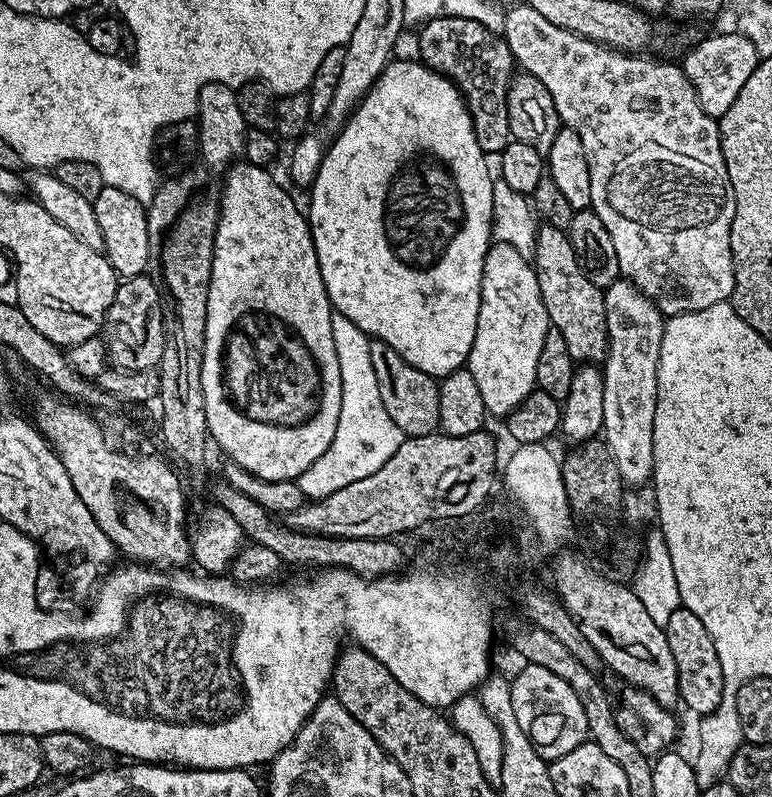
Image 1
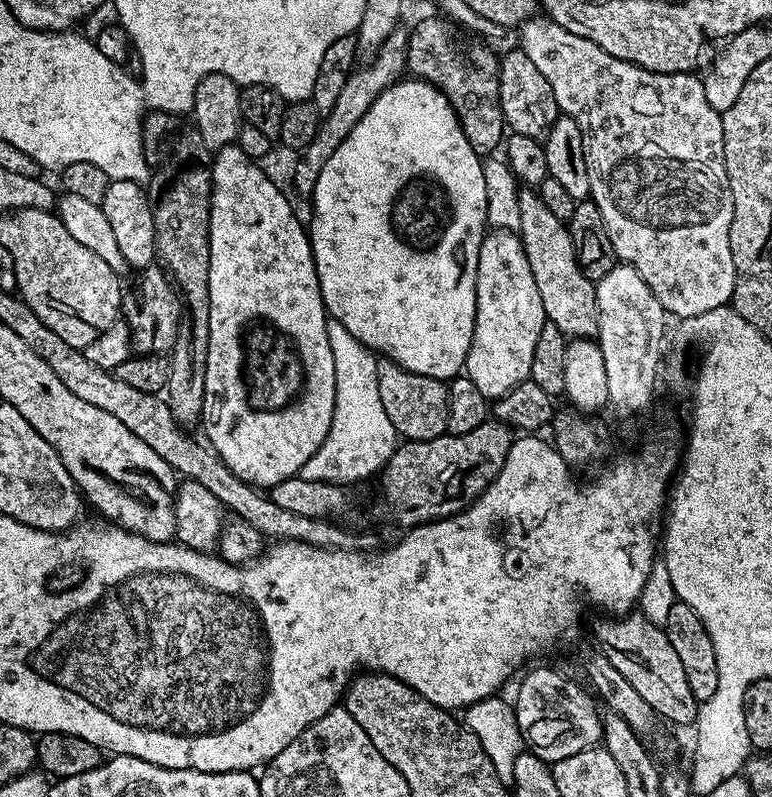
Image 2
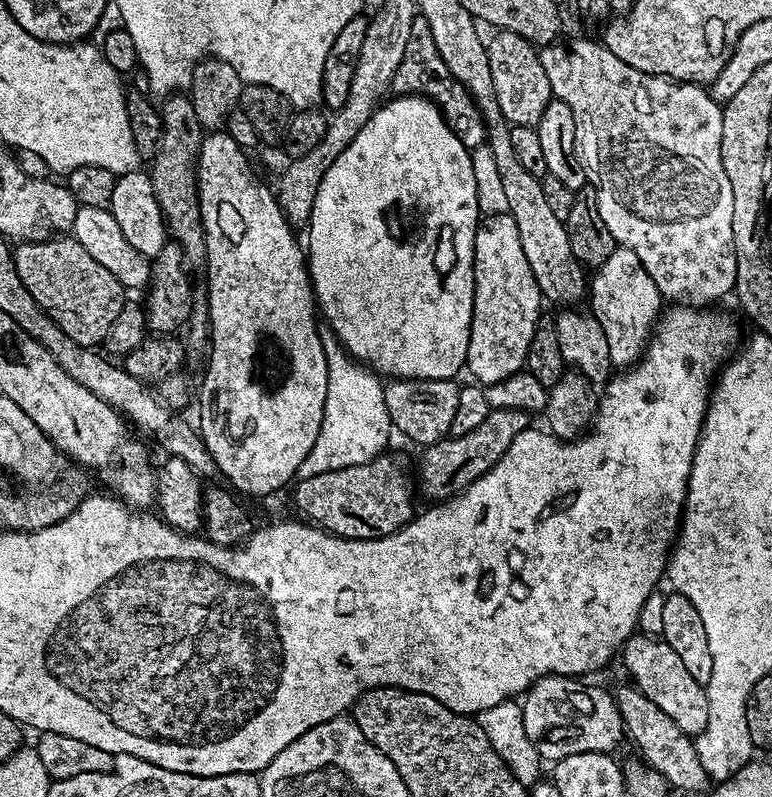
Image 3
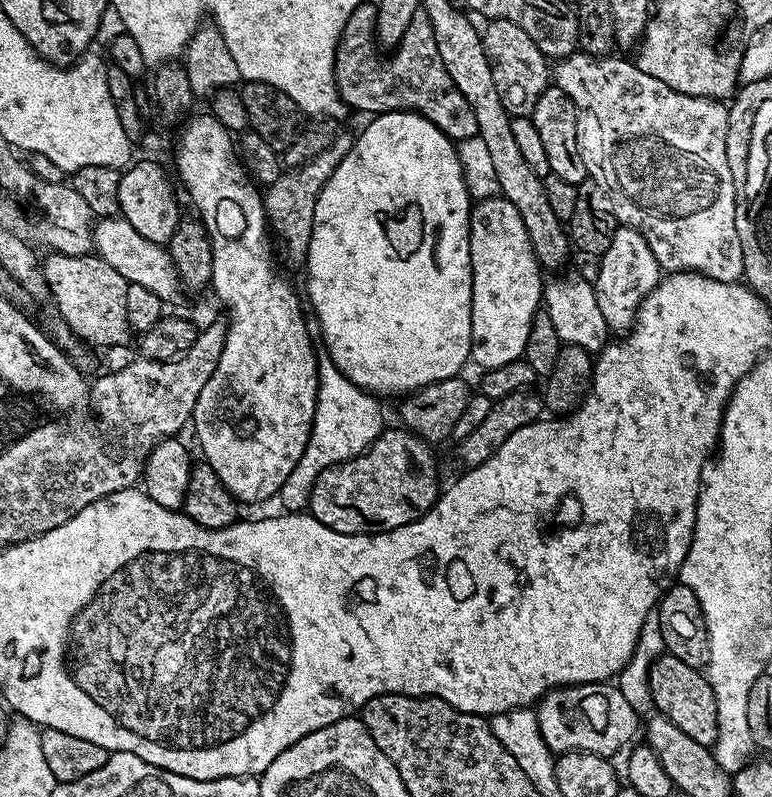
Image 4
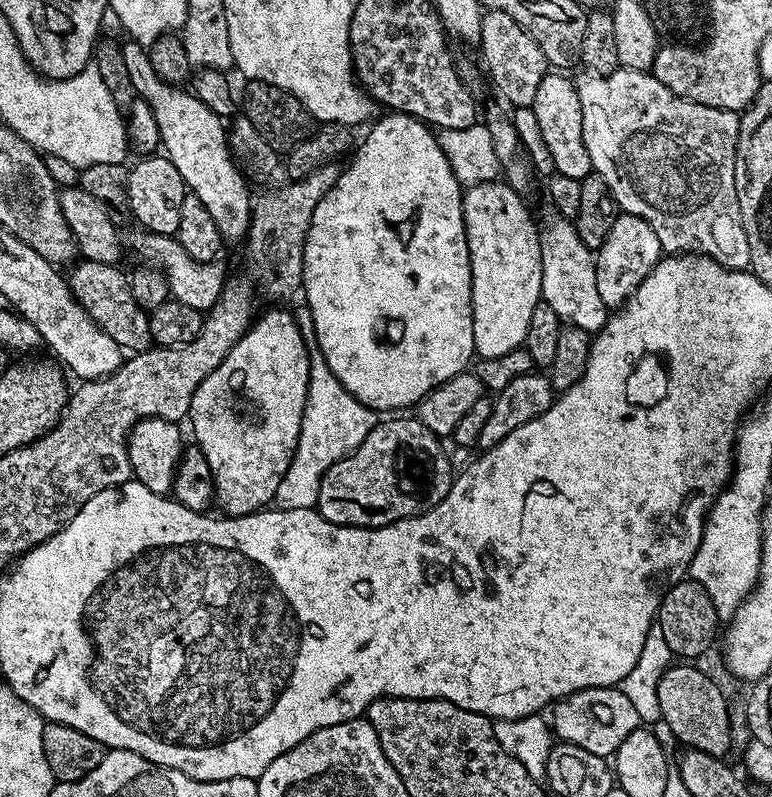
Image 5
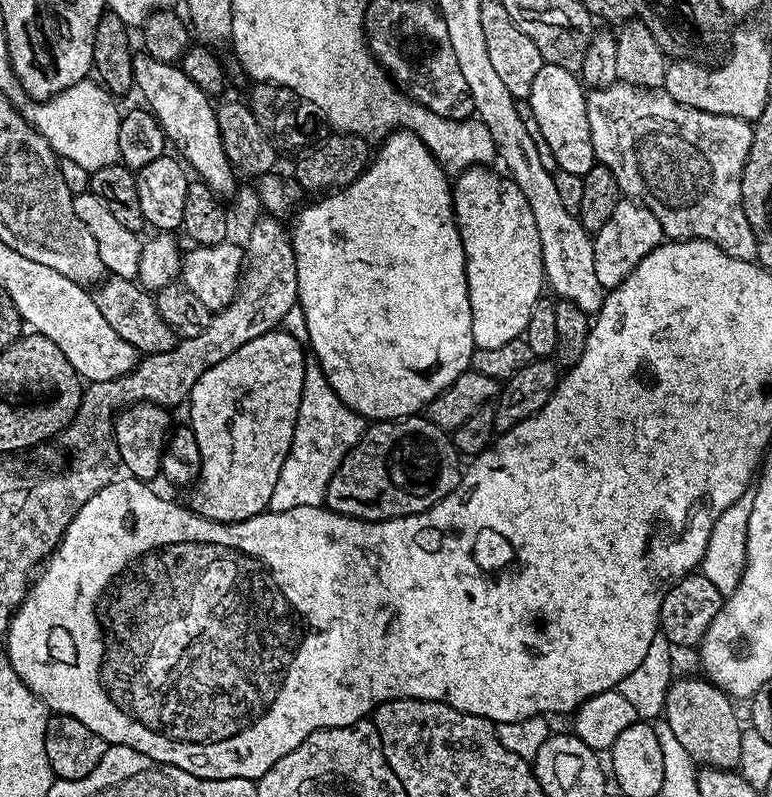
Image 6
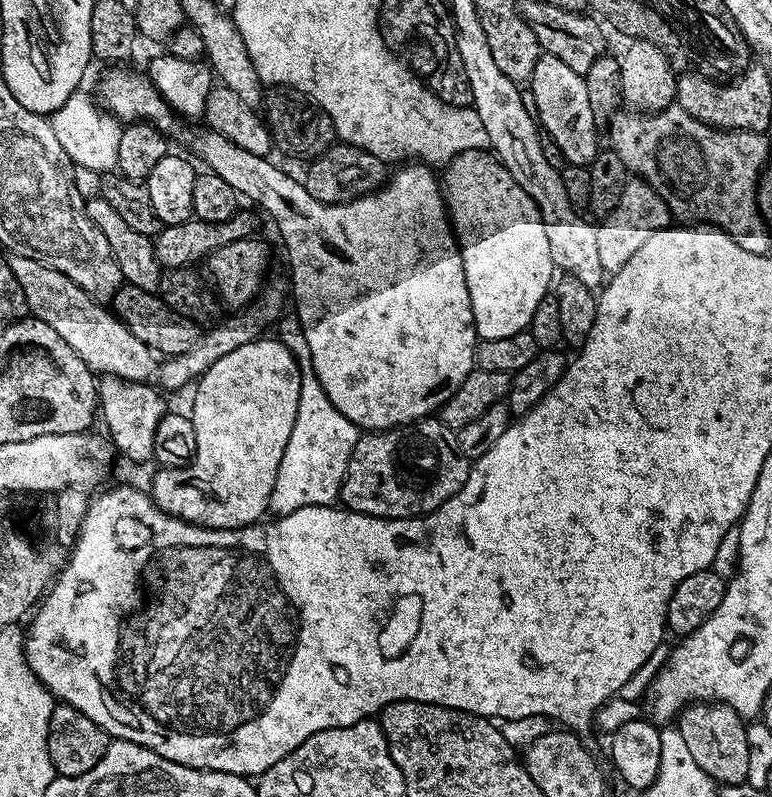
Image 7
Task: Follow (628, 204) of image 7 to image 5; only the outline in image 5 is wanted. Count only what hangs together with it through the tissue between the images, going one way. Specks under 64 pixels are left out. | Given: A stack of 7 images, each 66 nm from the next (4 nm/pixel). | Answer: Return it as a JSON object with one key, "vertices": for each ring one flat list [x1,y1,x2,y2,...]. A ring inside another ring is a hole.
{"vertices":[[620,214,615,217,609,233,606,234,606,240,595,253,595,258,598,294,602,294,602,302,606,302,609,310,619,310,662,259,662,249,658,234,654,234,650,222,637,216]]}

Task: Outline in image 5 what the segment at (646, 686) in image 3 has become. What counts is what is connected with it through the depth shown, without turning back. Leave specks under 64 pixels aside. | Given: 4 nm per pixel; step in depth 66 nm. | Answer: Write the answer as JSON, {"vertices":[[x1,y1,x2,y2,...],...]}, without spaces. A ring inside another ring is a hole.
{"vertices":[[676,662,662,674,662,682,658,682,658,706,664,721,670,726,673,737,684,743,685,749,702,750,702,754,710,754,721,758,727,757,728,751,734,748,732,726,734,717,728,713,728,700,724,692,700,668,692,668,691,663]]}

